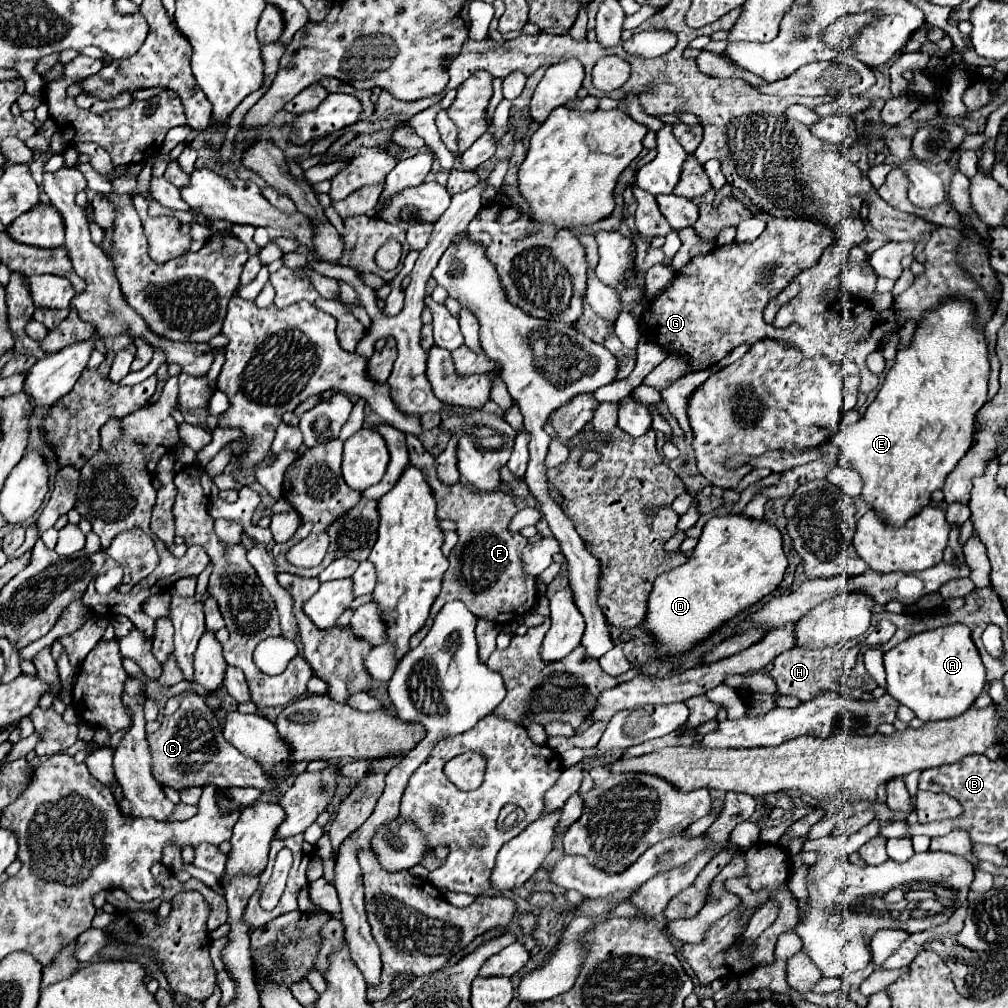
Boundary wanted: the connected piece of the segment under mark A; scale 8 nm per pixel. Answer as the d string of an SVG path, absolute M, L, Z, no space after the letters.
M950 624L910 636L884 654L884 668L888 680L886 692L908 706L922 722L960 716L986 686L984 664L964 624Z

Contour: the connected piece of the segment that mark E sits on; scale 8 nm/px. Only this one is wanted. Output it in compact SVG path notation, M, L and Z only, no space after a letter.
M948 300L928 312L916 328L912 346L898 352L894 366L886 374L884 386L876 400L866 408L864 416L856 424L842 424L840 432L832 438L840 446L838 464L856 470L862 476L864 488L860 496L884 524L900 528L906 520L926 508L932 492L944 486L946 476L956 468L958 460L972 444L972 422L986 402L990 376L984 332L972 328L974 318L974 306L958 300Z

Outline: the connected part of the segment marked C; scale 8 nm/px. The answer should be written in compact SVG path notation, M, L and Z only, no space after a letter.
M188 692L180 708L160 720L160 728L154 734L148 734L148 746L152 752L152 774L156 776L162 788L170 786L174 790L184 790L188 786L204 786L214 782L218 788L224 786L252 786L260 790L272 790L272 780L262 772L262 768L244 758L232 744L222 736L222 722L216 720L214 712L206 706L204 696Z

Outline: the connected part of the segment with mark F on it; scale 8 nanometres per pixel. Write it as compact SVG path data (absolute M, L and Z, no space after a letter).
M412 434L406 436L406 442L410 452L410 464L424 474L424 480L428 480L428 486L432 488L432 494L436 498L436 516L446 518L446 514L450 514L450 518L456 522L456 534L458 534L458 544L452 548L448 556L448 572L444 572L442 592L432 604L430 618L424 624L424 628L410 638L410 648L416 648L424 640L424 636L432 626L434 616L442 610L446 602L452 600L464 602L468 610L476 614L476 618L492 620L498 624L510 624L528 610L534 610L538 598L534 588L534 578L526 578L522 574L522 562L520 562L520 552L526 546L526 538L508 532L508 522L516 514L514 500L500 488L496 492L474 492L466 484L454 484L446 488L436 478L434 456L428 454L420 444L420 440L414 438Z

